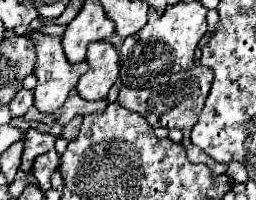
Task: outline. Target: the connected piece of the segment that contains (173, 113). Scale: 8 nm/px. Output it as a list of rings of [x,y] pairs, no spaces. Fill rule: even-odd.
[[[196,65],[190,71],[184,73],[176,73],[174,77],[170,77],[170,81],[166,85],[156,85],[152,89],[130,89],[130,87],[122,87],[118,93],[118,103],[124,105],[126,109],[132,109],[136,113],[140,113],[142,117],[148,119],[148,123],[156,129],[156,127],[178,127],[184,133],[182,145],[188,151],[188,161],[192,163],[204,163],[208,165],[214,173],[226,173],[228,165],[216,163],[212,157],[208,157],[202,149],[198,149],[196,145],[192,145],[190,141],[190,129],[192,125],[198,121],[198,115],[204,107],[204,101],[210,93],[210,85],[214,81],[214,71],[210,67],[204,65]]]

